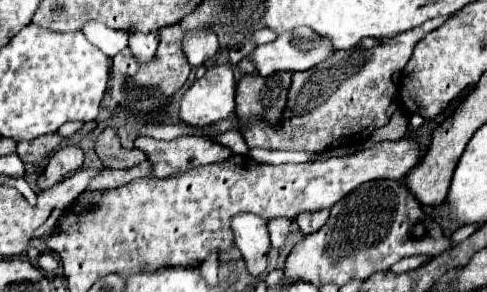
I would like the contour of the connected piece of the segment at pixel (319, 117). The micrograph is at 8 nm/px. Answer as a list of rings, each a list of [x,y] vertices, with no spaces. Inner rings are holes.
[[[451,16],[427,20],[425,24],[397,34],[395,38],[363,38],[359,46],[333,52],[327,60],[307,72],[295,72],[281,128],[271,130],[265,122],[251,122],[243,134],[247,146],[267,150],[325,152],[341,146],[357,146],[369,140],[373,130],[389,122],[385,112],[397,90],[391,74],[401,72],[411,58],[415,44],[449,18]]]

